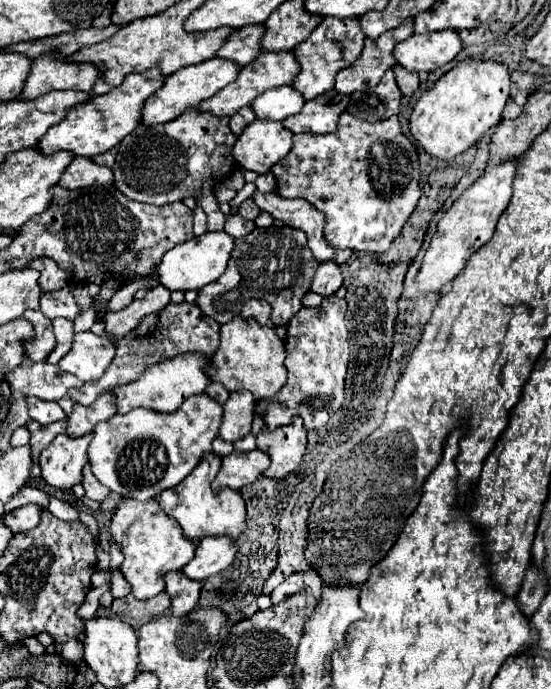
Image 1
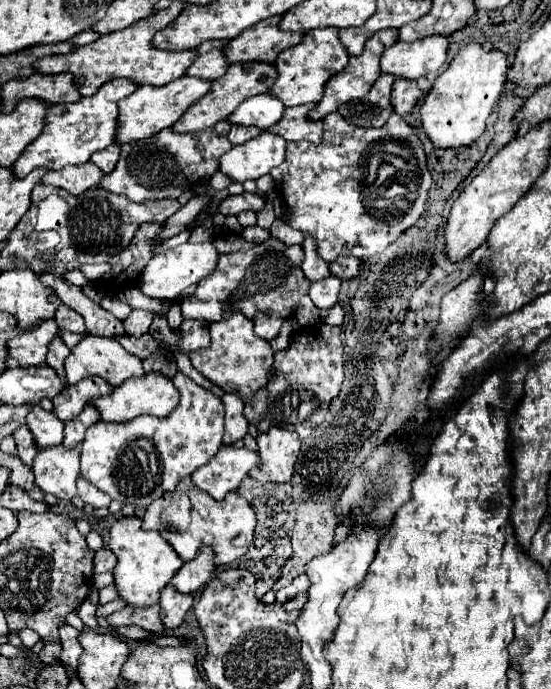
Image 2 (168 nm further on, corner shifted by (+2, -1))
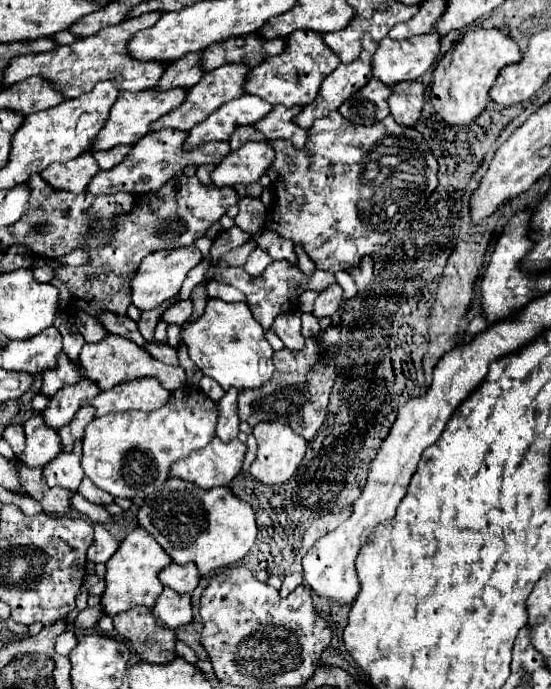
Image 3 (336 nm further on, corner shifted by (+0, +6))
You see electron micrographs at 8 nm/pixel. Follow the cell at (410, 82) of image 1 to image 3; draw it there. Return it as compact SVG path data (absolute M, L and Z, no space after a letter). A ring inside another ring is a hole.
M421 80L399 82L399 86L393 88L393 94L389 98L389 108L397 124L409 128L417 124L423 110L423 92L425 86L421 84Z

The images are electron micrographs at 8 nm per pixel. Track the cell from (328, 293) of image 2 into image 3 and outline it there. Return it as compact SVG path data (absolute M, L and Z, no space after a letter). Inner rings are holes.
M333 284L329 286L327 290L323 290L319 294L319 298L315 300L315 308L313 308L313 316L315 318L323 318L323 316L333 316L339 306L341 306L341 286L339 284Z

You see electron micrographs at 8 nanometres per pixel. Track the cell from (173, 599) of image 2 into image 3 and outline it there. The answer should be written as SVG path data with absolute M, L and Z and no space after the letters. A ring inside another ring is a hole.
M163 588L161 596L157 598L157 604L153 606L153 616L157 624L165 628L179 628L191 622L191 596L179 594L171 588Z

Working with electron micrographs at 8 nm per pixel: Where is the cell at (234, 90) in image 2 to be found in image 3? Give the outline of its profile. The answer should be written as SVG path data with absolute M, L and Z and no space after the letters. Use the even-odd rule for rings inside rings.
M225 64L225 66L219 66L219 68L211 70L211 72L205 72L203 78L193 88L187 90L187 98L179 108L171 110L169 114L165 114L163 118L159 118L159 120L155 120L151 124L151 132L161 130L161 128L173 128L173 130L189 132L195 124L203 122L221 104L225 104L229 100L235 100L235 98L239 98L243 94L243 84L245 84L247 72L249 72L249 68L241 66L241 64Z

